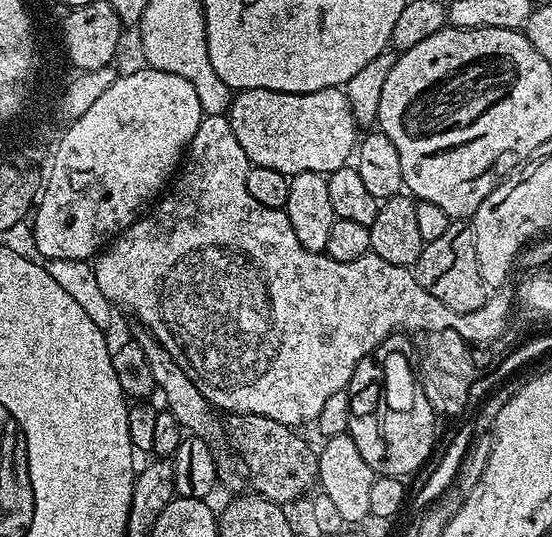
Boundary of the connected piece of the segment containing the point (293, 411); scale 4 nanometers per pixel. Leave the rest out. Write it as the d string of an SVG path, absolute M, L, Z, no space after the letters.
M220 113L211 117L203 116L195 137L190 141L184 164L177 176L173 178L165 196L149 212L139 216L138 220L132 222L123 233L118 234L112 244L103 249L97 260L93 262L96 283L100 283L100 291L104 291L104 295L108 295L108 299L115 306L121 307L122 304L126 304L138 316L137 324L144 326L162 344L164 351L168 351L168 355L172 355L172 359L180 363L188 379L196 383L204 399L208 399L215 410L226 409L227 414L264 415L291 427L301 427L300 425L305 421L317 422L320 410L323 409L327 399L347 388L346 384L353 379L358 364L389 333L403 331L408 325L418 325L418 317L430 317L430 321L442 321L442 325L468 323L468 321L458 321L460 313L444 307L440 299L436 299L427 289L422 288L417 276L409 268L393 266L392 263L378 258L374 252L368 252L352 263L336 263L336 259L327 257L325 252L308 251L308 247L304 247L304 243L296 239L296 231L292 231L292 223L288 223L285 209L264 207L264 203L256 203L256 199L252 199L248 191L248 171L251 167L250 160L244 155L244 147L236 143L236 135L232 133L229 116Z

